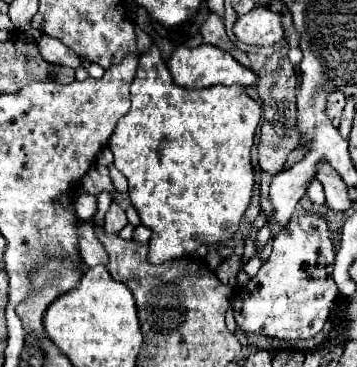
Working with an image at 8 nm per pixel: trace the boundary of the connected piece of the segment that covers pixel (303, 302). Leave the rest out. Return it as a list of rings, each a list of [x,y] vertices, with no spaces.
[[[317,213],[293,217],[291,223],[275,235],[269,261],[249,281],[245,291],[235,293],[233,313],[237,329],[277,339],[309,339],[317,335],[339,297],[331,275],[333,263],[333,241],[325,217]]]

